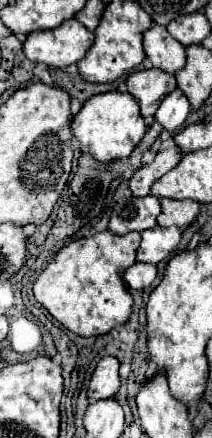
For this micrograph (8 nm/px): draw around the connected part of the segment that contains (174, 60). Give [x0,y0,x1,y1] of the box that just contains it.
[143,25,185,73]

